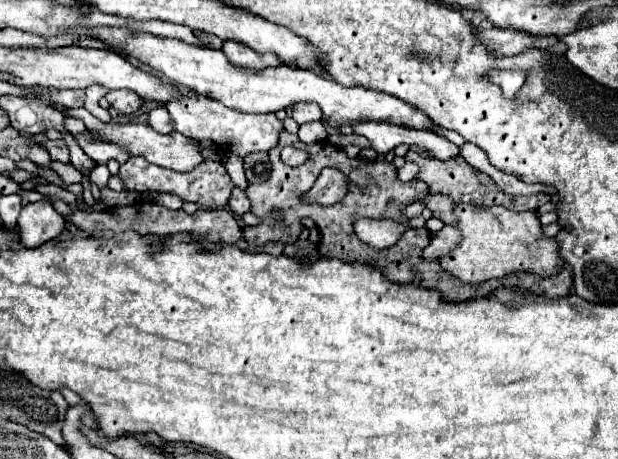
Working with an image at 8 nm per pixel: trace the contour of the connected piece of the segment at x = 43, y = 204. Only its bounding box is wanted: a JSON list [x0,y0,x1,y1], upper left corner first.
[18,197,64,247]

